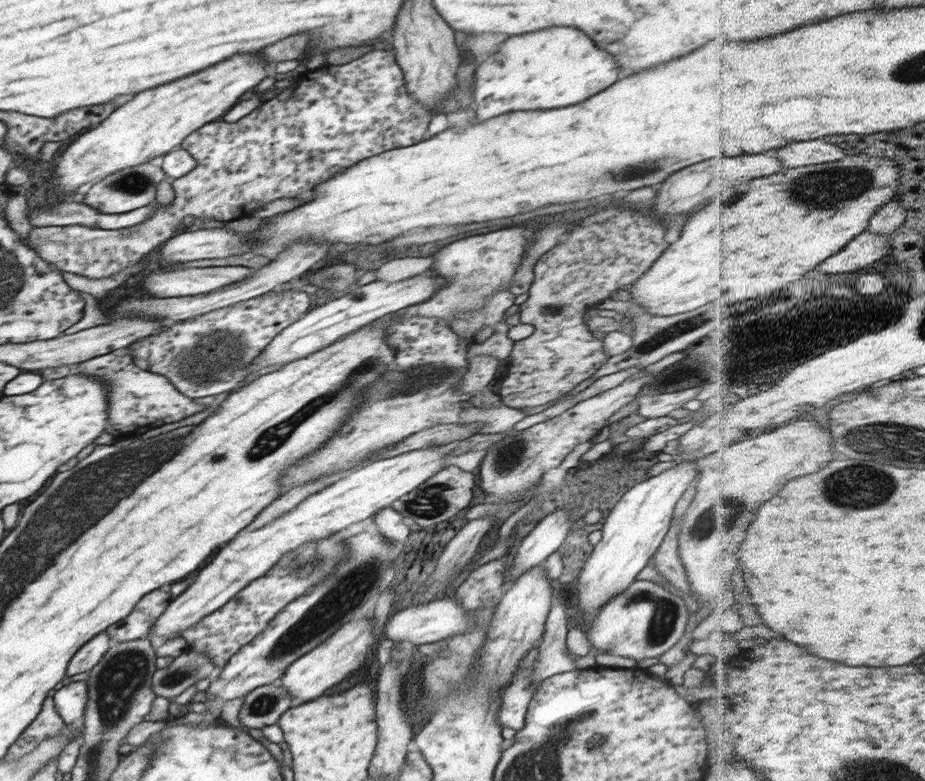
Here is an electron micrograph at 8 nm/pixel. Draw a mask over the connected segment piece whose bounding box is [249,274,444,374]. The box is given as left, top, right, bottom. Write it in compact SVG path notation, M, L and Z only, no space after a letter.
M428 274L426 276L414 276L414 278L400 280L400 282L392 284L378 280L372 281L366 286L360 286L354 292L349 292L346 296L338 298L338 300L310 310L310 312L306 313L306 316L282 330L249 364L249 374L254 374L254 372L258 372L262 368L268 368L268 366L288 364L306 358L330 346L330 344L334 344L334 342L339 341L348 334L354 333L354 330L358 331L364 324L374 322L376 318L383 318L390 312L396 312L396 310L402 310L406 306L427 300L430 296L437 294L442 286L444 286L444 282L438 280L432 274L430 276Z

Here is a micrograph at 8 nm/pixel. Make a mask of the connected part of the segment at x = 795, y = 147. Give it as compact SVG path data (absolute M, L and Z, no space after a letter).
M823 137L816 140L796 141L776 150L776 153L790 168L844 160L846 150L842 146L826 142L826 140L828 138Z

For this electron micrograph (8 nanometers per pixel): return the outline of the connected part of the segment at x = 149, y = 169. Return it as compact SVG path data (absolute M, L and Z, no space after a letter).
M149 162L139 164L132 168L119 170L114 174L110 173L110 176L105 176L102 180L96 181L94 186L84 196L84 202L82 203L94 207L102 214L122 214L123 212L130 212L148 204L155 204L156 186L162 180L166 179L168 178L160 166L154 166Z

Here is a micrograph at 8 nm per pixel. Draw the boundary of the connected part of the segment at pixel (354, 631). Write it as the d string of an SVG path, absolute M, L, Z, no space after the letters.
M365 616L358 620L351 620L316 648L313 648L304 656L299 656L290 664L279 678L279 682L281 682L280 686L283 686L290 693L293 700L292 706L295 707L322 696L324 690L328 690L330 686L342 682L346 676L350 676L350 672L360 668L366 654L371 652L370 646L376 642L372 633L373 625L373 617Z

